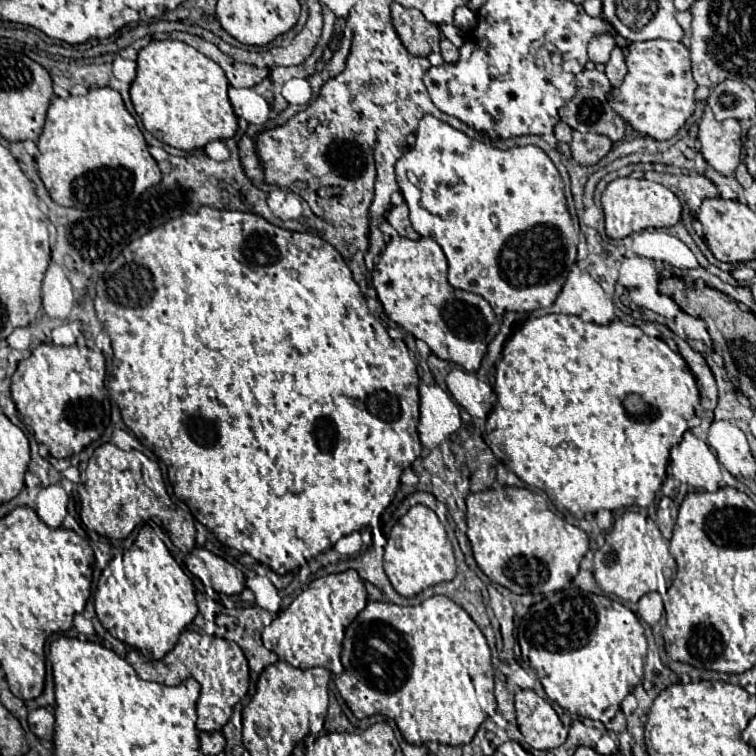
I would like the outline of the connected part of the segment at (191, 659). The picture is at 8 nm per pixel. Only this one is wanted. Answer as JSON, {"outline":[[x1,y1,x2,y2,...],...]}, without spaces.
{"outline":[[184,630,178,644,162,660,146,660,140,652,128,652,126,660,136,668,144,680,154,680,166,686,176,686,186,678,196,678,200,684,200,696,196,702,198,722,196,728,202,732,216,732,230,720,234,704,238,704,248,692,248,662,236,642,228,642,218,636,204,632]]}

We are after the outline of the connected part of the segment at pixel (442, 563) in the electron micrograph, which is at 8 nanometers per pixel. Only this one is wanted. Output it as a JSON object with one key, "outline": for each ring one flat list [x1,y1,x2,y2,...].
{"outline":[[422,504,412,506,406,512,406,516,402,516,398,524,392,528,384,548,384,570,394,590,406,598,416,596,428,586,448,582,454,578,456,560,454,560,452,544,446,536,444,524,428,506,422,506]]}

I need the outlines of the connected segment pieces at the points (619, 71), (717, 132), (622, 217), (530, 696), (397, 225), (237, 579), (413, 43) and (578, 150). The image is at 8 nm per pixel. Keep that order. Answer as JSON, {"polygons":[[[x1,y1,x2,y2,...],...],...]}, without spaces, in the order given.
{"polygons":[[[618,46,610,52,610,60,606,62,604,74,608,76,612,86,620,86,622,84,622,78,626,76,626,62,624,62,624,54,622,54,622,50]],[[706,106,706,112,698,126,698,140,700,140,700,152,708,166,712,166,722,176,732,176,736,166,740,164,740,124,734,118,718,122,714,114,710,114,710,108]],[[618,178,610,182,602,194,602,208,606,216,606,234,610,238,626,238,644,228,674,226,680,220,680,200,662,184,648,182,646,178]],[[534,690,516,692,516,718,526,742,536,750,552,750,566,741,568,728,560,722,550,702]],[[400,204,400,206,392,206,390,212,386,214,386,220,390,222,390,226,400,234,400,236,406,236,410,240,418,240,420,234,412,228,410,224,410,218,408,218,408,206,406,204]],[[195,547,190,554,187,555,185,562,186,568,197,578,201,580,204,586,213,588,217,593,228,594,228,596,238,596,244,590,244,574,234,568,232,564,228,564,226,560,218,558,216,554,205,547]],[[392,2,392,24,412,56,428,56,430,52,440,52,440,28,428,22,422,12,416,8,404,8,398,2]],[[572,132,572,158,582,164,582,166,592,166,598,164,612,148,610,138,602,134,582,134,582,132]]]}

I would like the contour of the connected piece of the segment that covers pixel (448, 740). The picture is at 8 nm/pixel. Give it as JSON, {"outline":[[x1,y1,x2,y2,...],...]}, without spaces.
{"outline":[[432,596,418,606,368,602,346,628,342,664,344,672,336,678,336,688,354,716,366,718,384,714,396,722,404,740,410,744,468,744,478,726,496,712,494,670,486,638,470,614,448,596]]}

